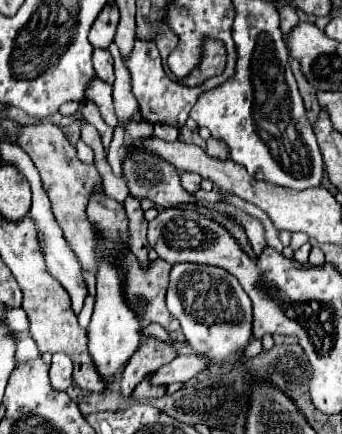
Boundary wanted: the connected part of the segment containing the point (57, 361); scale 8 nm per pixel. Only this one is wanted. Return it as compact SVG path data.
M61 352L53 354L49 378L51 378L51 388L53 388L53 390L67 390L67 388L75 386L75 382L73 382L73 362L71 362L71 358L65 356L65 354L61 354Z

